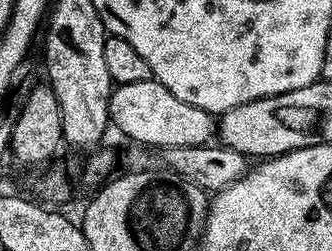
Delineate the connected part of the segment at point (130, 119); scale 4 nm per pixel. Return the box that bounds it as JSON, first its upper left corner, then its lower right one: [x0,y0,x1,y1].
[109,77,217,149]

